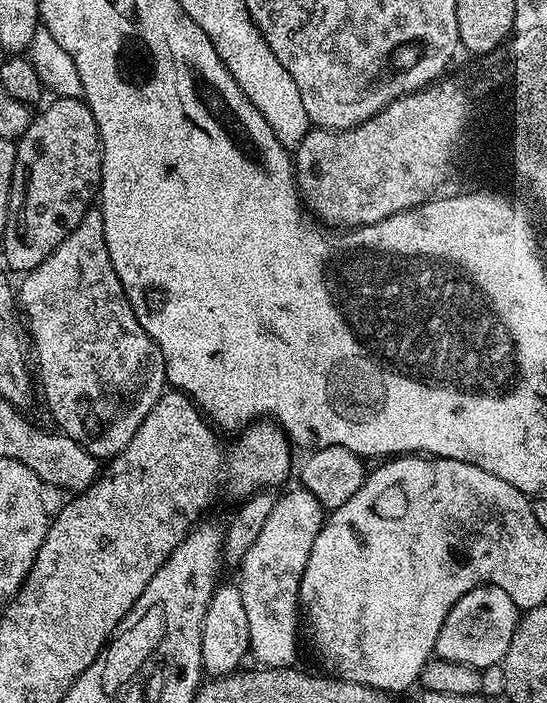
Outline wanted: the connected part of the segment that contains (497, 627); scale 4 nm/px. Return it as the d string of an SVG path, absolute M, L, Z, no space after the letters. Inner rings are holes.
M491 586L470 590L450 610L450 614L446 614L446 622L442 622L442 630L438 630L435 655L441 660L462 662L481 670L499 664L510 646L517 619L517 606L506 590Z

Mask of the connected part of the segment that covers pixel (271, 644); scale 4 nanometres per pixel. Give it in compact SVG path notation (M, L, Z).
M296 486L293 492L288 492L285 496L281 495L276 501L274 510L270 510L270 518L266 518L266 526L262 526L262 531L258 533L258 539L254 542L254 546L250 546L250 550L246 550L243 560L238 565L240 571L240 580L238 579L238 587L242 594L242 606L246 606L246 622L250 622L250 652L254 657L255 663L266 668L290 668L297 663L296 661L296 631L302 628L302 609L300 606L300 579L306 570L306 564L310 558L310 550L314 546L314 538L318 534L318 530L324 525L326 519L325 509L321 508L318 498L314 494L310 494L303 486Z

